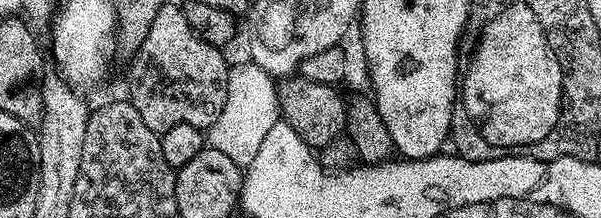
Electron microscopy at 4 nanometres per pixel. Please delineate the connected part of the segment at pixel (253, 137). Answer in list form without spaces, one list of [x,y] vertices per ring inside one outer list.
[[[244,61],[233,67],[227,76],[227,96],[225,105],[221,109],[221,117],[217,117],[215,124],[206,132],[205,139],[209,146],[225,153],[225,157],[229,157],[229,161],[233,161],[241,169],[245,169],[253,161],[253,157],[257,157],[257,149],[261,149],[261,141],[265,141],[265,133],[269,133],[269,129],[273,129],[273,125],[280,120],[279,92],[276,80],[271,79],[274,78],[257,63]]]

